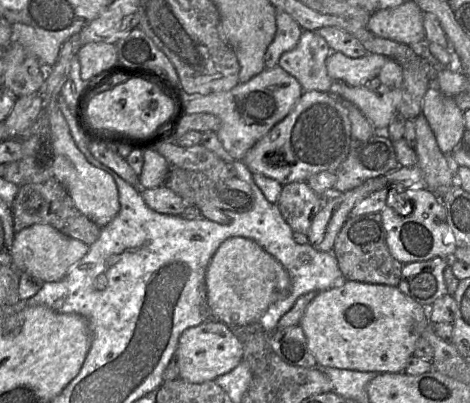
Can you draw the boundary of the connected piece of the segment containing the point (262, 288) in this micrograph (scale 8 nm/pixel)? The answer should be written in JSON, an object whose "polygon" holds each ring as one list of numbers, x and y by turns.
{"polygon":[[244,237,224,241,213,255,206,272,207,302,211,316,225,325,258,323,266,310,291,290,286,268,257,242]]}

